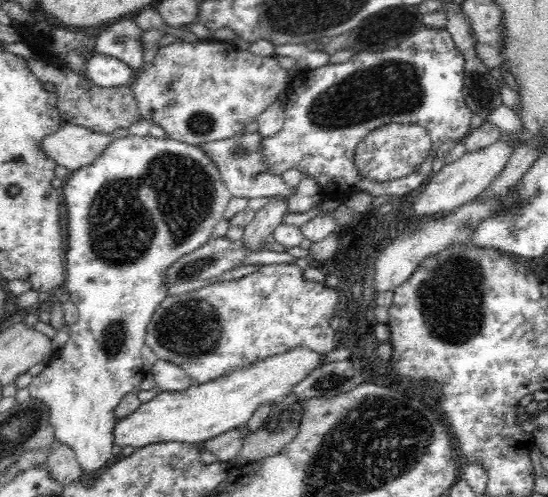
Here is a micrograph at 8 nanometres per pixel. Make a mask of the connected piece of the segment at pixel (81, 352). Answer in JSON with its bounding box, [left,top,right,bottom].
[27,135,231,477]

